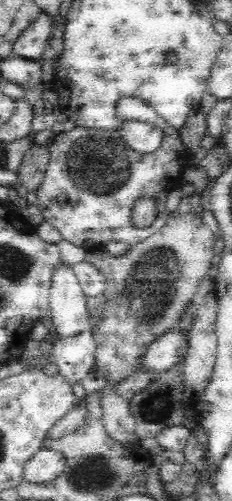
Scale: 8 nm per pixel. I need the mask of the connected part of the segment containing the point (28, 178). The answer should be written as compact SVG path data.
M32 144L20 163L20 184L27 191L36 191L44 181L49 161L48 145Z

